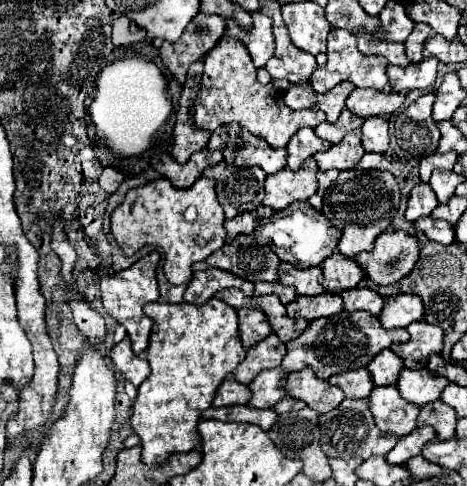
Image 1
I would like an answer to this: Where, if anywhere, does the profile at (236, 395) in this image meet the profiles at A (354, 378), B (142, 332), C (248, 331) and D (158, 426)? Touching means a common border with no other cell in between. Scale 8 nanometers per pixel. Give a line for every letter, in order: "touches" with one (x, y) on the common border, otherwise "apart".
A: apart
B: apart
C: apart
D: touches (218, 388)

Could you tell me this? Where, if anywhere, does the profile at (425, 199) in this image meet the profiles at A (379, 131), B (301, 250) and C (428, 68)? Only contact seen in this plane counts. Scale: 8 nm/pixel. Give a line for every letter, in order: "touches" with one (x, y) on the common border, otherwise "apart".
A: apart
B: apart
C: apart

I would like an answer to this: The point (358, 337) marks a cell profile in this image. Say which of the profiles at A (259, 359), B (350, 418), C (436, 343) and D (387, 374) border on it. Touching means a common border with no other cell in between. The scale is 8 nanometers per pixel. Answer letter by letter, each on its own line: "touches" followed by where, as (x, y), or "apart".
A: touches (283, 355)
B: apart
C: touches (405, 341)
D: touches (375, 356)

